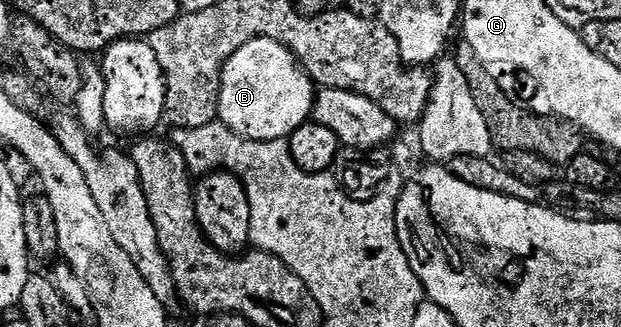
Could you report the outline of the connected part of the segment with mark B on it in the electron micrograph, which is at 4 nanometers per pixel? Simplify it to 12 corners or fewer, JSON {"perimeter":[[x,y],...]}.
{"perimeter":[[246,42],[218,119],[242,138],[309,123],[317,85],[289,45]]}

